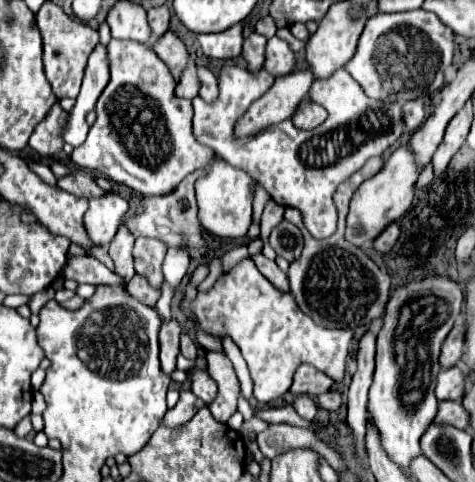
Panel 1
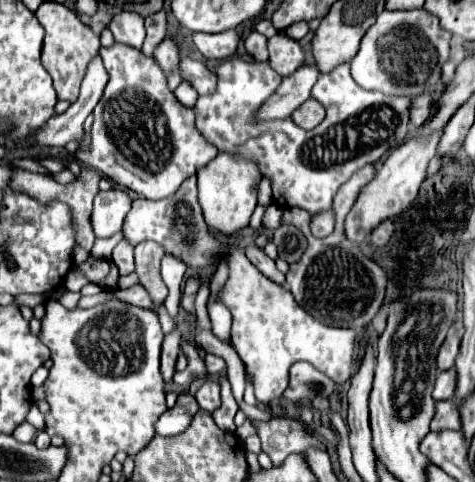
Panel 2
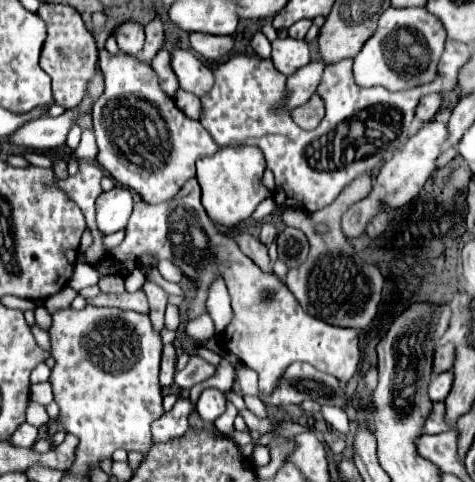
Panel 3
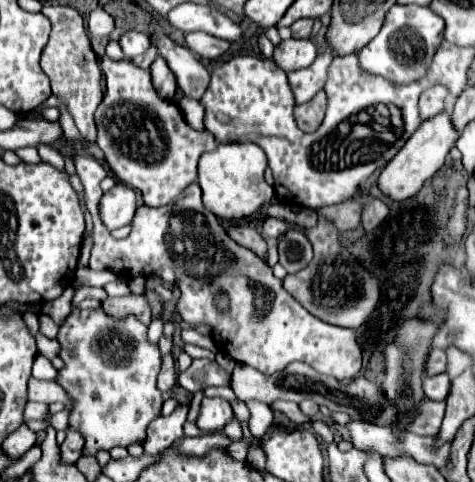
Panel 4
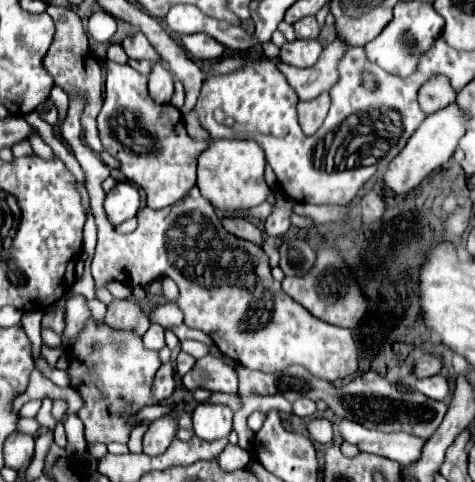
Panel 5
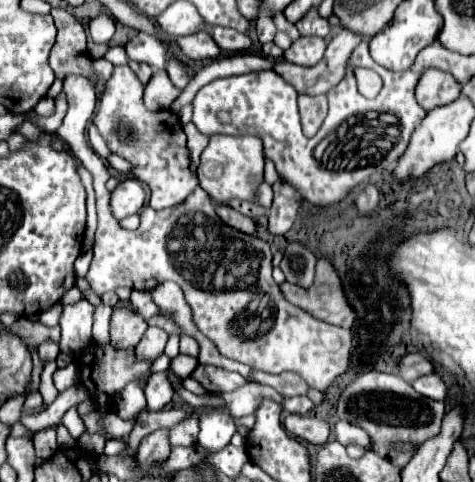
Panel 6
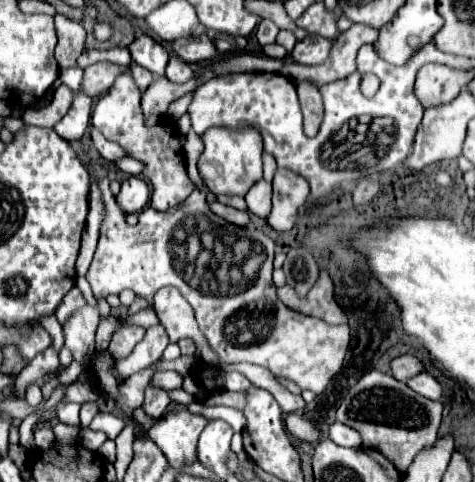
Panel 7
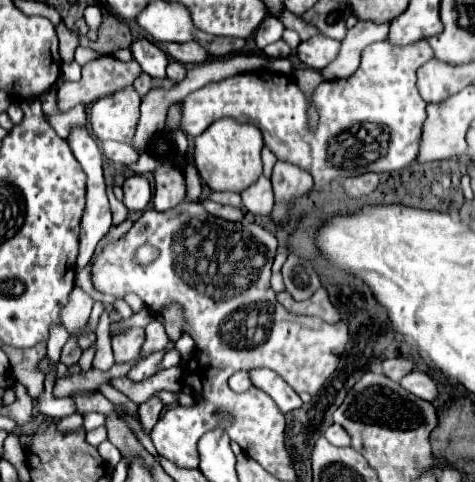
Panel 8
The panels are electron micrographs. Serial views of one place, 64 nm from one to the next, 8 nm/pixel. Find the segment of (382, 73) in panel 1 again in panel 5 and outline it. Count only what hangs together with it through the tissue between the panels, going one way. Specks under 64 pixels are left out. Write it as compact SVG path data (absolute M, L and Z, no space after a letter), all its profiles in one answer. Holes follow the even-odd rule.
M400 2L394 8L392 22L372 40L364 46L364 52L368 60L382 70L396 74L396 76L410 76L416 72L416 64L424 52L440 38L440 32L444 28L444 18L434 12L432 4L428 2Z

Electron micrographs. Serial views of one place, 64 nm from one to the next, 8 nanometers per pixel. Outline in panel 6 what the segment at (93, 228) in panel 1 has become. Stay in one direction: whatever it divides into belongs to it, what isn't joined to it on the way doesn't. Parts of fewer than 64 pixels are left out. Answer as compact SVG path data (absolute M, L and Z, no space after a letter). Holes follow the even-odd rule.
M136 178L120 182L110 194L110 210L116 216L116 220L138 214L142 206L144 206L144 190Z

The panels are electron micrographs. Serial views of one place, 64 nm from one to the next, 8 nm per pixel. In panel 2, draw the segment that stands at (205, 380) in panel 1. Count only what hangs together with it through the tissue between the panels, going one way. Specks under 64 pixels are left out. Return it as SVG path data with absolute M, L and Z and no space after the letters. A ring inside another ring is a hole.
M204 382L198 390L196 390L196 400L200 404L200 408L212 412L220 406L220 386L216 382Z

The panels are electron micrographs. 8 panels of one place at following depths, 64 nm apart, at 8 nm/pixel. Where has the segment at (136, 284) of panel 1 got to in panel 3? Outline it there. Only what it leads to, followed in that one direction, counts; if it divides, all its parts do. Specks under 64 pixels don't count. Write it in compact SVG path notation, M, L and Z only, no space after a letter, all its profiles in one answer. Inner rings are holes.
M144 290L136 292L122 292L122 294L106 294L100 292L94 298L88 298L86 304L90 306L116 306L124 310L136 310L136 312L148 312L148 300Z

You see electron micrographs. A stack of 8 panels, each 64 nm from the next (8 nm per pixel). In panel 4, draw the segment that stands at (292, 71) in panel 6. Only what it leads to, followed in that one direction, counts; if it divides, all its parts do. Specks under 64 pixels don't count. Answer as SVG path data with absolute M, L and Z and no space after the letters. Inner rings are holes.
M326 50L320 56L316 56L316 60L308 68L288 72L288 84L292 88L296 104L312 100L312 96L322 90L326 82L326 68L330 62L332 62L332 52Z

